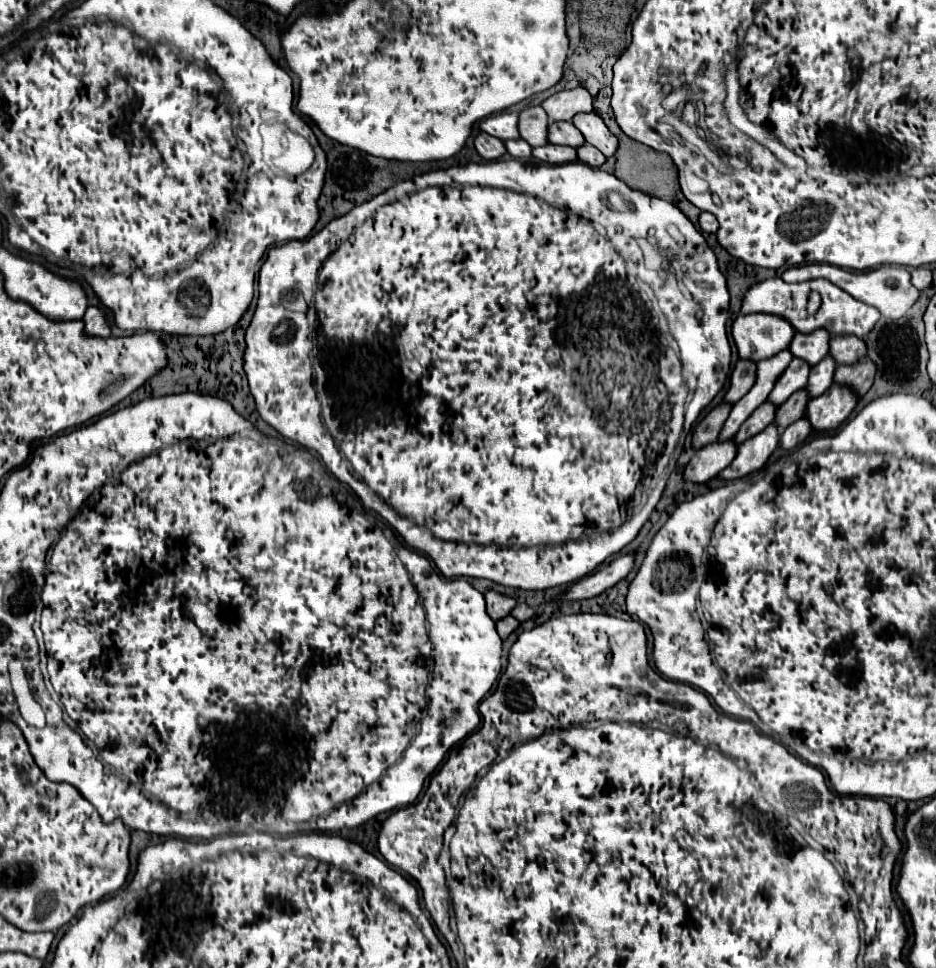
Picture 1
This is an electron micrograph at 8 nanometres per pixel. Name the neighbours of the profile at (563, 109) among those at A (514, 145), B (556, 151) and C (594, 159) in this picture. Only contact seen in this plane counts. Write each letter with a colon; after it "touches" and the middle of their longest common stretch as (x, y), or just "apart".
A: apart
B: apart
C: apart

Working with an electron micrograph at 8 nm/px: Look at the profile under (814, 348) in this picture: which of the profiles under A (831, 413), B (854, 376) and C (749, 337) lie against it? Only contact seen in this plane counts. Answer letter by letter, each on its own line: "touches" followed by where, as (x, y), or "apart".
A: apart
B: apart
C: touches (791, 340)

